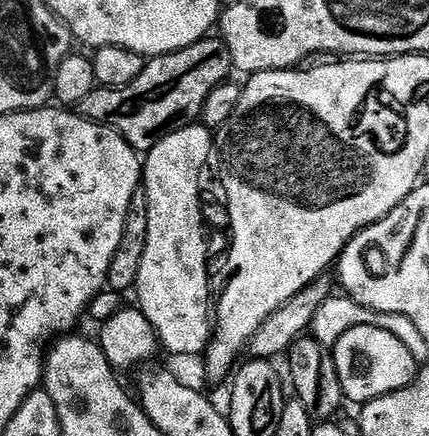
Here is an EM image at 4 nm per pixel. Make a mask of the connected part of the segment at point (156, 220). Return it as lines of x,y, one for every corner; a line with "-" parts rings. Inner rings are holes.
201,123
185,125
172,131
144,157
144,192
147,195
148,231
143,261
140,263
137,308
152,323
161,348
178,357
194,357
205,354
214,335
212,320
212,293
210,297
211,246
202,241
202,229
198,229
198,184
204,180
202,172
210,161
214,149
215,134

